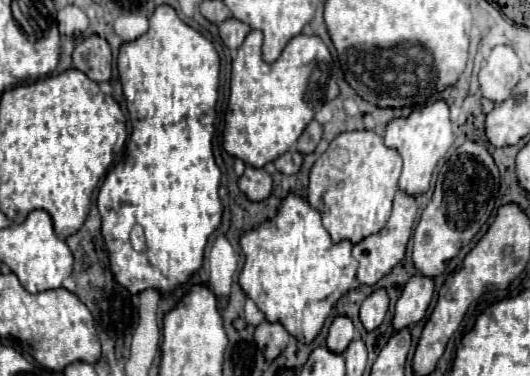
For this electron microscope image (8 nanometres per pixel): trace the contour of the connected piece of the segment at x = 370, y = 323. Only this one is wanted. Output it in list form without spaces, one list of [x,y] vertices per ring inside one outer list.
[[[379,289],[373,295],[369,295],[363,301],[361,311],[359,311],[359,319],[361,319],[363,327],[367,331],[375,331],[383,323],[387,309],[389,309],[389,297],[387,297],[385,289]]]

